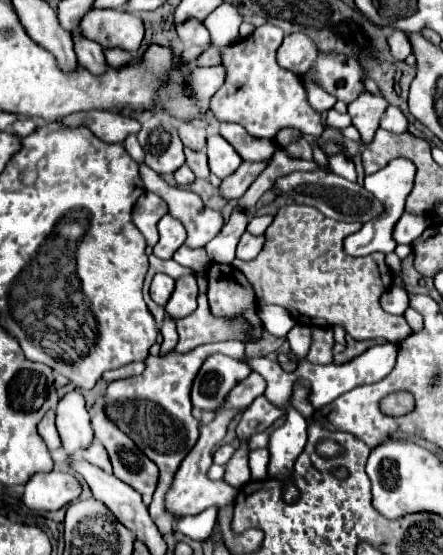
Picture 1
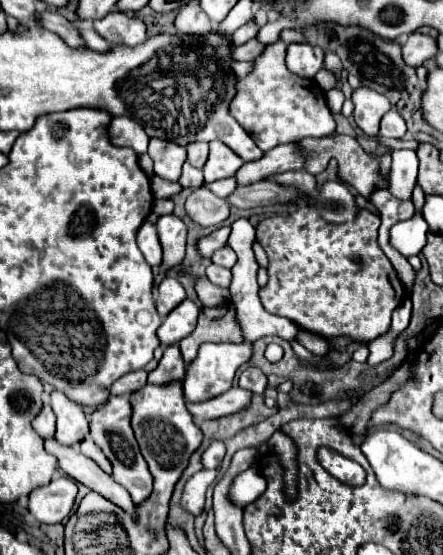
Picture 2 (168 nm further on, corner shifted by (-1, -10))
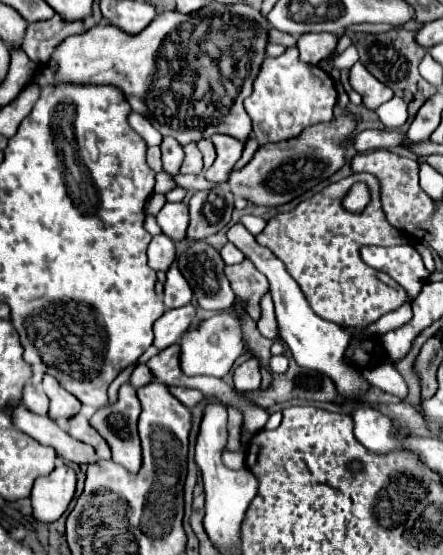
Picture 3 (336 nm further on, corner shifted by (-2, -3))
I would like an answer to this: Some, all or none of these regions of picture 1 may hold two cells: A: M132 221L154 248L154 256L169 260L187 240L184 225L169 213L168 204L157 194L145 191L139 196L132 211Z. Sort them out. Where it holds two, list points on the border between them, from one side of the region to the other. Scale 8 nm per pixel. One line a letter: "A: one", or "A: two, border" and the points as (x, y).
A: two, border (168, 213), (156, 225), (158, 238), (152, 246)

